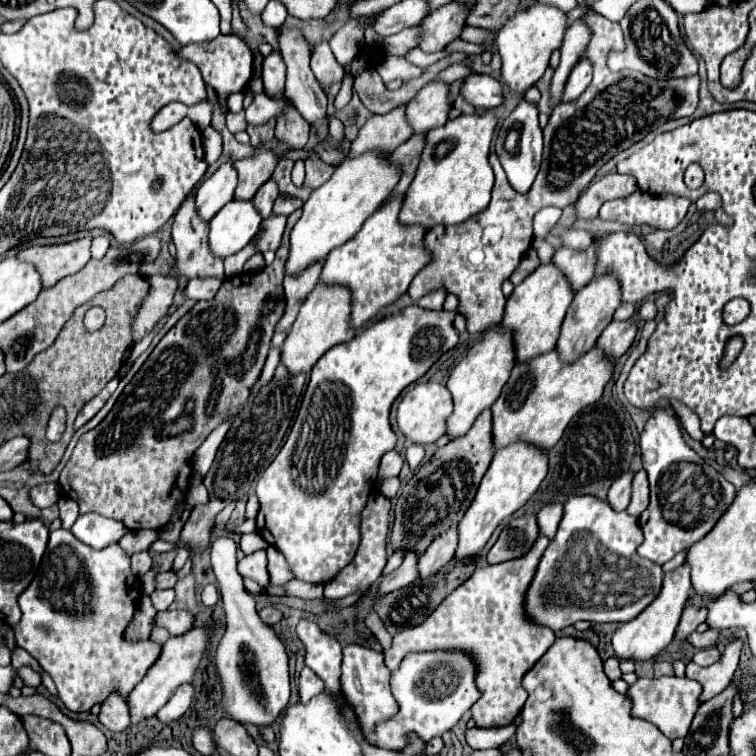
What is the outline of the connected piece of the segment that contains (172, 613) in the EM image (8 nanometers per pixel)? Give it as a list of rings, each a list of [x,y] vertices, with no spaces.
[[[179,608],[177,610],[165,610],[165,612],[159,612],[155,616],[155,624],[167,628],[173,636],[189,632],[193,628],[193,620],[195,620],[193,612],[179,610]]]

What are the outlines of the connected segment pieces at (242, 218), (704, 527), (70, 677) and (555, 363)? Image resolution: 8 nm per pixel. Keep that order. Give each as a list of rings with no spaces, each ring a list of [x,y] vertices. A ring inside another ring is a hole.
[[[231,200],[215,214],[209,230],[209,248],[227,258],[245,248],[259,232],[263,218],[251,200]]]
[[[671,406],[657,408],[651,414],[639,436],[639,446],[643,468],[651,484],[651,504],[639,516],[639,524],[645,534],[639,554],[655,564],[665,564],[681,550],[699,542],[715,526],[733,502],[735,488],[685,444]]]
[[[55,530],[49,534],[49,544],[41,560],[41,570],[37,570],[33,582],[19,594],[21,620],[13,626],[15,642],[19,648],[27,650],[39,660],[41,668],[53,678],[59,698],[71,712],[87,712],[95,704],[103,704],[113,692],[117,692],[125,702],[129,690],[145,676],[149,666],[157,662],[161,654],[161,644],[153,640],[129,640],[125,638],[125,628],[131,624],[137,602],[141,598],[141,580],[131,572],[129,556],[119,544],[107,546],[103,550],[93,550],[81,544],[69,530]]]
[[[597,346],[571,364],[561,362],[557,350],[517,362],[509,382],[501,390],[501,396],[491,406],[495,448],[503,448],[517,440],[527,440],[529,444],[545,450],[553,448],[563,436],[571,418],[601,398],[605,384],[613,376],[613,370],[615,362]]]

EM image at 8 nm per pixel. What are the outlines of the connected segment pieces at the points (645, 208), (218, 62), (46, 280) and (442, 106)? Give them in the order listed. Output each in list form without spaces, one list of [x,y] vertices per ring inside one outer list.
[[[639,189],[626,198],[605,202],[599,216],[629,226],[649,224],[659,230],[671,230],[685,218],[689,204],[689,198],[679,198],[675,194],[651,196]]]
[[[221,34],[219,38],[215,38],[211,42],[187,44],[187,46],[181,48],[179,56],[183,56],[183,58],[191,60],[193,64],[197,64],[197,68],[201,70],[201,76],[217,92],[219,100],[227,100],[227,96],[233,94],[233,92],[243,92],[247,82],[251,80],[251,74],[253,74],[251,50],[237,36],[223,36]]]
[[[91,236],[57,244],[57,246],[31,246],[17,254],[19,260],[37,266],[43,288],[51,288],[61,278],[79,272],[91,258]]]
[[[433,80],[425,84],[417,96],[407,106],[407,118],[415,134],[437,128],[449,120],[451,102],[451,84]]]

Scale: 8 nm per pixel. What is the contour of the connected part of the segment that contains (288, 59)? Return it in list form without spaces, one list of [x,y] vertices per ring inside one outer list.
[[[281,26],[279,28],[279,50],[281,50],[281,56],[287,64],[287,84],[285,84],[285,98],[289,98],[289,102],[301,112],[301,116],[309,122],[309,124],[315,124],[317,130],[319,130],[319,140],[323,142],[325,136],[327,136],[327,98],[325,98],[325,92],[321,90],[319,82],[315,80],[311,68],[309,68],[309,46],[303,38],[303,34],[297,30],[297,28],[285,28]]]

